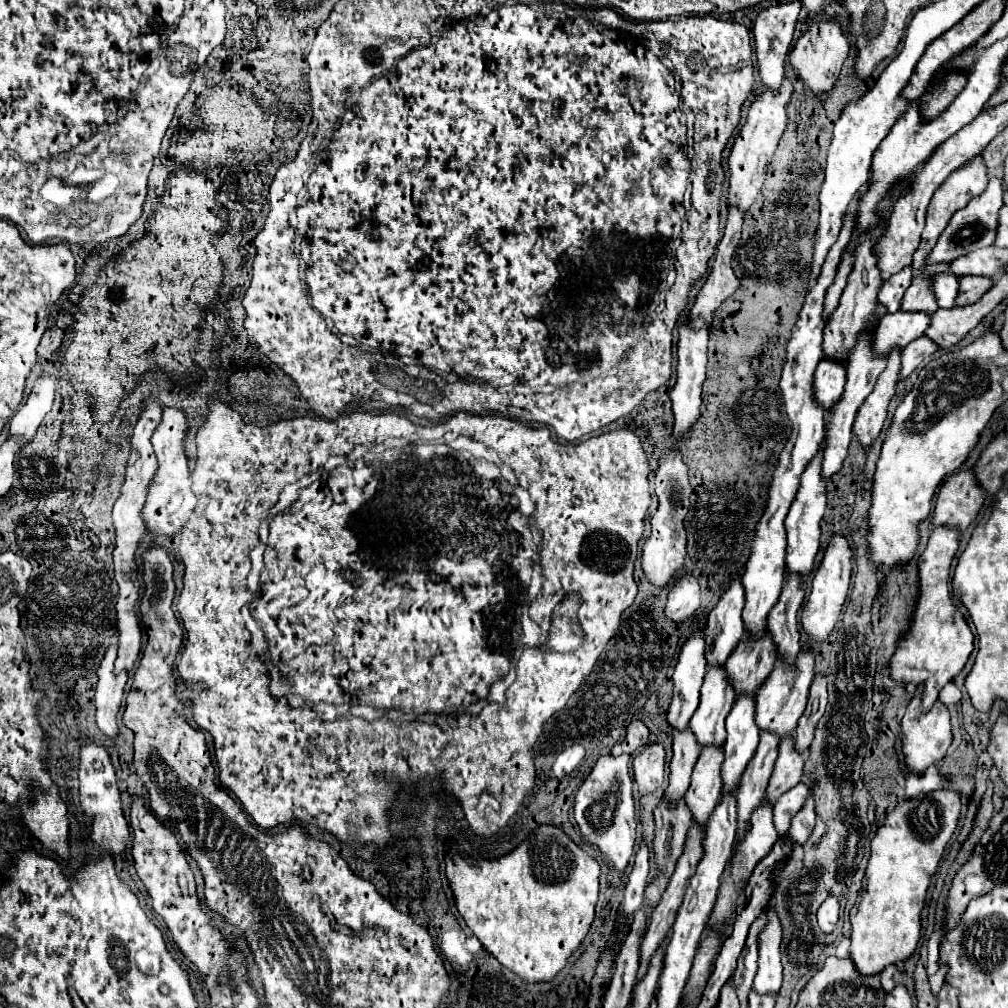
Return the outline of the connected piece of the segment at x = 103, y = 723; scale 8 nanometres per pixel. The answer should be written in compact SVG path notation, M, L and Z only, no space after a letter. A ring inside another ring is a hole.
M111 638L111 644L99 664L97 676L99 682L95 686L95 706L97 706L97 726L107 736L117 736L119 722L117 722L117 710L123 698L123 686L127 682L127 672L121 670L115 674L115 660L117 660L117 638Z

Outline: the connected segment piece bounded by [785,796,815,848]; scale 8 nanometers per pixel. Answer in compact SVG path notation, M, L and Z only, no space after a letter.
M809 796L805 806L793 818L793 822L791 822L789 830L785 832L785 836L793 842L793 848L797 848L809 838L813 828L815 828L815 802L813 802L813 796Z

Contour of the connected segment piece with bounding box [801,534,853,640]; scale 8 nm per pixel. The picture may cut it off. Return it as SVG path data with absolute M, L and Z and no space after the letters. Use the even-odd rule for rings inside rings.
M843 534L831 536L831 540L829 540L829 544L825 548L823 560L821 560L821 564L819 564L815 576L813 576L811 594L809 594L807 604L803 606L803 612L801 612L803 628L807 630L807 634L811 636L811 640L825 640L829 636L829 632L833 630L839 614L841 614L843 602L847 598L847 590L849 590L851 556L853 556L853 550L851 550L847 538Z

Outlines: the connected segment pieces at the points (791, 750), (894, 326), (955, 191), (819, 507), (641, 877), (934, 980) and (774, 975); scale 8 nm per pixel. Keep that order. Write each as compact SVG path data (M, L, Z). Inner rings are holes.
M785 738L785 742L779 744L779 758L775 762L775 770L767 786L767 798L775 802L779 794L799 784L803 776L803 766L805 766L805 760L795 750L795 738Z
M919 312L885 314L875 330L873 354L877 358L889 358L893 350L903 350L909 342L923 336L931 318Z
M977 154L977 158L971 158L971 160L965 162L965 164L967 164L965 168L955 170L955 172L937 188L937 192L933 194L933 198L931 198L931 202L929 202L929 206L927 206L927 222L925 222L923 238L921 238L919 248L917 248L915 254L913 254L913 264L911 264L915 270L919 270L919 268L923 266L925 256L927 256L929 250L937 244L937 238L939 238L939 234L945 230L945 226L947 226L949 218L953 216L953 212L959 210L959 208L963 208L963 206L969 202L969 198L981 194L981 192L987 188L989 174L987 174L987 164L985 164L985 160L983 160L983 154Z
M819 448L819 454L811 460L811 464L807 466L807 470L801 476L799 492L797 492L797 496L789 508L787 520L785 520L785 528L787 528L787 572L801 572L803 580L811 572L815 554L819 550L819 534L821 534L819 524L821 524L825 504L827 504L827 498L825 498L825 486L827 484L821 478L821 460L823 458L821 458L821 448Z
M641 842L637 856L635 856L633 870L629 874L627 888L625 888L625 900L621 904L621 908L625 912L633 914L635 910L639 910L643 906L643 892L647 886L647 876L649 876L649 848L645 842Z
M941 964L939 970L929 978L929 982L931 982L931 992L939 992L939 990L941 990L948 970L949 967L947 965Z
M775 910L767 914L767 928L759 936L759 970L753 982L757 994L777 994L781 988L781 924Z

